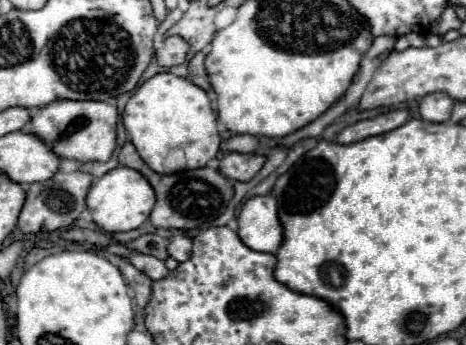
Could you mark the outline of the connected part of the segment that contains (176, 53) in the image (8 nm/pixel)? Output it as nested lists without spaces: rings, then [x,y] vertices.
[[[170,36],[164,42],[164,48],[156,52],[156,60],[160,66],[178,66],[184,64],[188,56],[188,42],[182,36]]]

